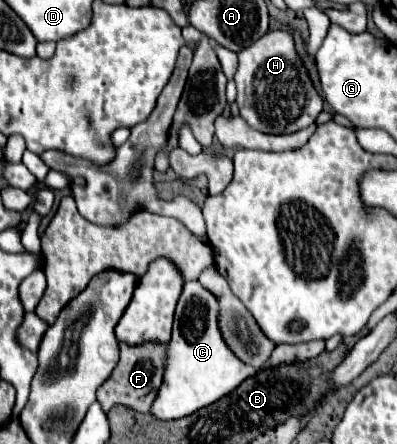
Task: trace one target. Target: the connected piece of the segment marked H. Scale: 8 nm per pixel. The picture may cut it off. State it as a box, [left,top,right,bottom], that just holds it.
[235,30,323,134]

